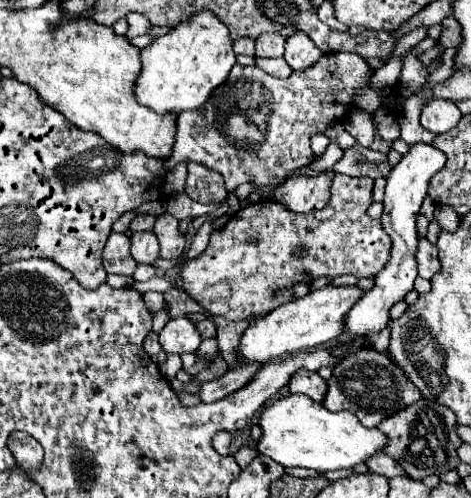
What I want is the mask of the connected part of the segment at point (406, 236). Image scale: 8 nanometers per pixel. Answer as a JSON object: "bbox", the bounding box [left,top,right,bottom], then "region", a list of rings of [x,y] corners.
{"bbox":[345,143,445,337],"region":[[[415,143],[409,147],[409,151],[401,157],[401,161],[391,169],[391,175],[387,179],[385,187],[385,213],[383,213],[383,229],[393,239],[393,251],[391,261],[385,265],[385,269],[375,277],[375,287],[367,291],[349,311],[345,317],[345,333],[349,337],[367,337],[369,333],[379,333],[387,327],[391,321],[389,309],[401,301],[411,289],[413,281],[417,277],[417,263],[415,263],[415,249],[417,249],[417,229],[415,229],[415,215],[427,195],[429,179],[443,167],[445,155],[443,151],[435,149],[429,143]]]}

